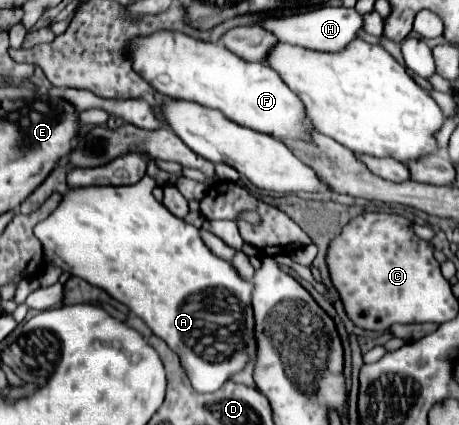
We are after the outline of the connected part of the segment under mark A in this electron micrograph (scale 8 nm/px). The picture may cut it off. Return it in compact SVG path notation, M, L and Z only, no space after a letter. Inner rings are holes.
M146 176L132 186L92 186L68 190L60 206L34 228L34 234L44 246L48 264L56 264L62 270L100 286L114 300L126 304L158 338L178 352L182 368L196 392L216 392L254 358L254 286L238 274L232 262L226 262L208 250L198 228L176 218L170 210L156 202L152 196L154 186L156 180Z

